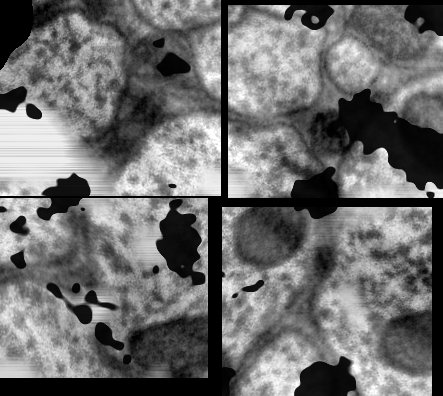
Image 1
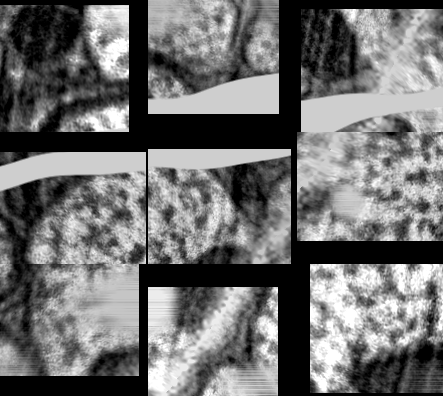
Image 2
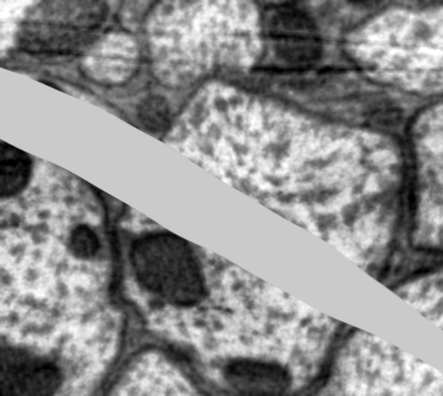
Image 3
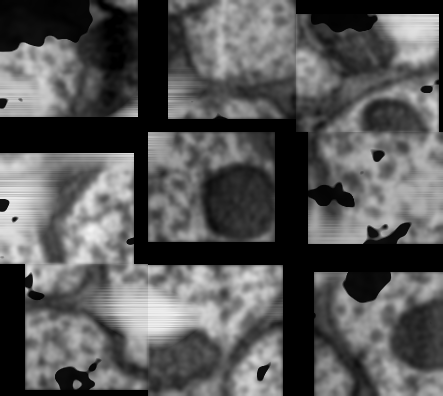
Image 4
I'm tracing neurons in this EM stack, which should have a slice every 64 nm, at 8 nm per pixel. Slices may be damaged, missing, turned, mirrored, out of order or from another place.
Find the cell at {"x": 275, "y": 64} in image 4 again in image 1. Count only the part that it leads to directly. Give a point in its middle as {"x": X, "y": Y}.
{"x": 265, "y": 68}

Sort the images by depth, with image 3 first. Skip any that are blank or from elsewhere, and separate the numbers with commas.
3, 2, 4, 1

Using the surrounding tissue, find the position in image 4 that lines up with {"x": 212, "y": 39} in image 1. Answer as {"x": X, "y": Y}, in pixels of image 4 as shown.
{"x": 204, "y": 19}

